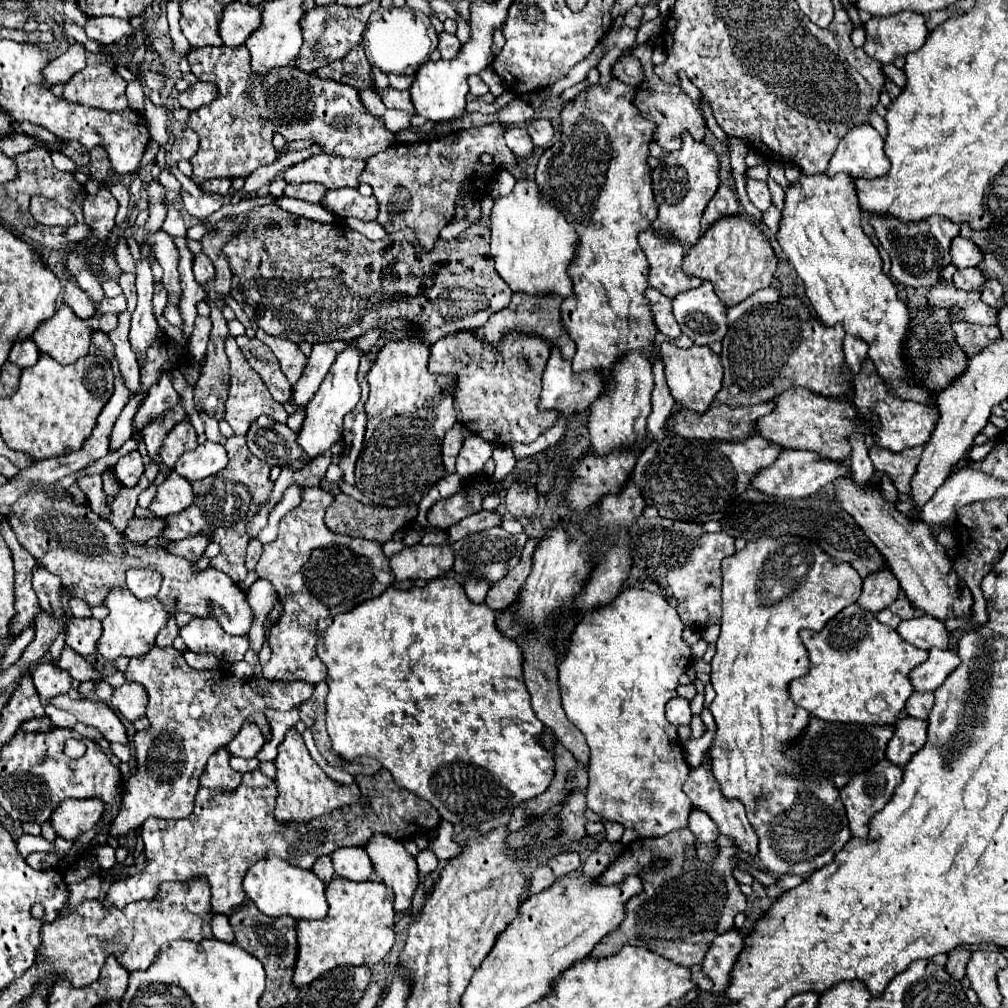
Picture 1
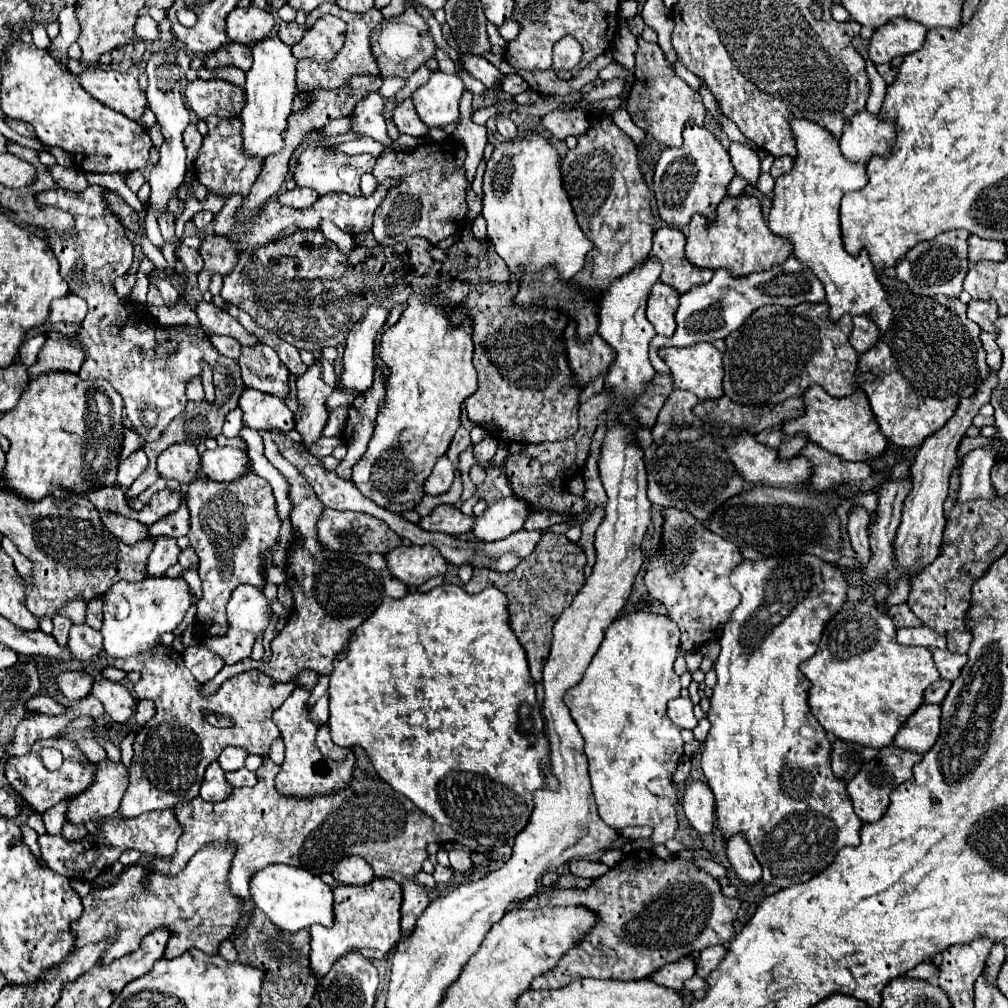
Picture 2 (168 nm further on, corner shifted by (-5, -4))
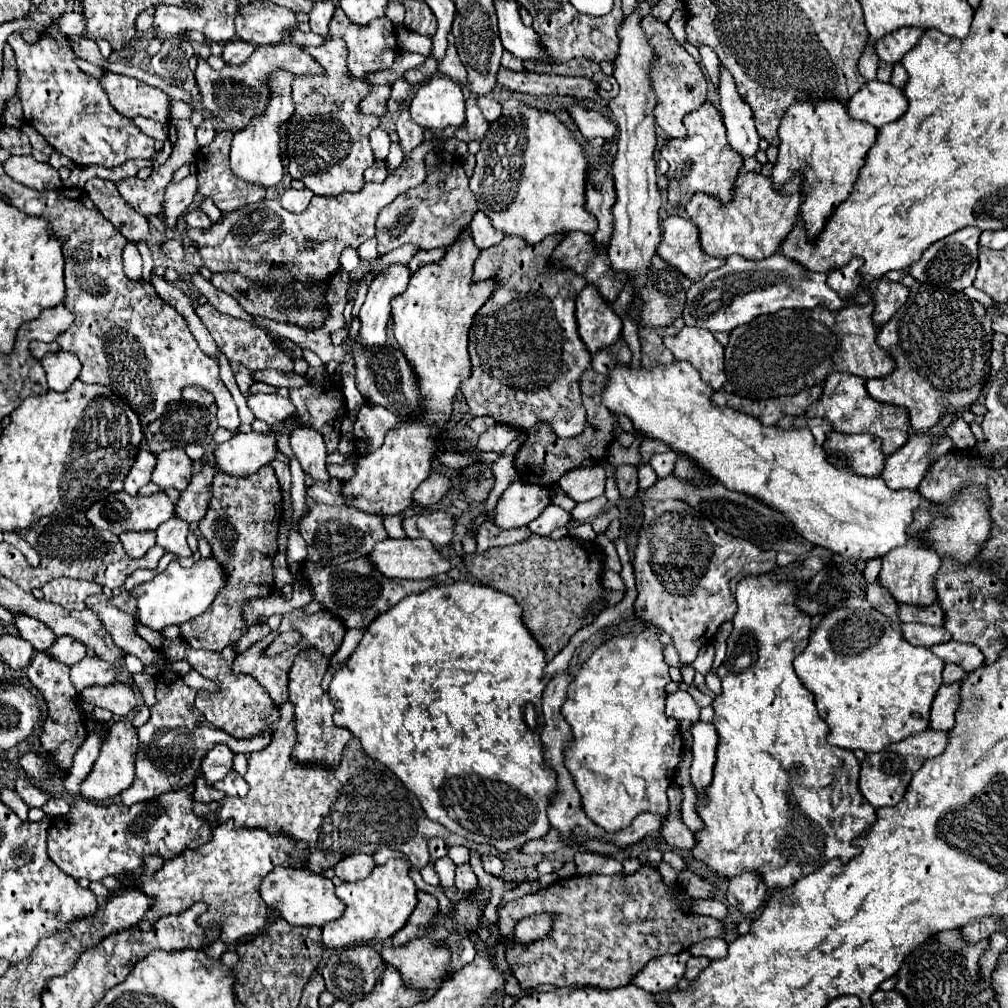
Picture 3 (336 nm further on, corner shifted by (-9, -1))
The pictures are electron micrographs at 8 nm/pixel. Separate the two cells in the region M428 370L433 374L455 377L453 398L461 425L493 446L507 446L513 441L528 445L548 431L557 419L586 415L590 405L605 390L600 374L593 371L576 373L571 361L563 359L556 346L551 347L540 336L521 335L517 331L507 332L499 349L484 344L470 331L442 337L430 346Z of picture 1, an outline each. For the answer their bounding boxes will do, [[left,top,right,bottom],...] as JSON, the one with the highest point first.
[[428,331,559,446],[539,346,605,417]]

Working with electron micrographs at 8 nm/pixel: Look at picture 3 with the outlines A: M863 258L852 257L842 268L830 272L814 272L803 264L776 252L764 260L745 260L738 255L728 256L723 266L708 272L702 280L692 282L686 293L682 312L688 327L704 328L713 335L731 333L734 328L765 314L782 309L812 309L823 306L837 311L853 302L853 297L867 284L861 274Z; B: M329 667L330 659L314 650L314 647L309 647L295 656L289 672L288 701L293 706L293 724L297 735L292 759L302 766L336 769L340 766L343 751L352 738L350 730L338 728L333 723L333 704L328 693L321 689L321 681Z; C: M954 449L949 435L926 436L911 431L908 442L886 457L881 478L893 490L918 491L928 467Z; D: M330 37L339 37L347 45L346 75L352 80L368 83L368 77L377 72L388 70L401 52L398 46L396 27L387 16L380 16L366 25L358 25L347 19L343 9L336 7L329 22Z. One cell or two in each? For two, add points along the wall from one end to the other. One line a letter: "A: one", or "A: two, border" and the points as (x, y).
A: two, border (828, 273), (825, 280), (826, 283), (847, 305)
B: one
C: one
D: one

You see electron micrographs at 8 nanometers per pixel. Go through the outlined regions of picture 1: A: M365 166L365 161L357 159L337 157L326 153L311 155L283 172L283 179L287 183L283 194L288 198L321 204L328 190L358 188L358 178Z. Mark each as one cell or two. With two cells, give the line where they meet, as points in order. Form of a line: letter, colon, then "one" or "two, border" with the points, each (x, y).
A: two, border (287, 184), (314, 181), (329, 189)

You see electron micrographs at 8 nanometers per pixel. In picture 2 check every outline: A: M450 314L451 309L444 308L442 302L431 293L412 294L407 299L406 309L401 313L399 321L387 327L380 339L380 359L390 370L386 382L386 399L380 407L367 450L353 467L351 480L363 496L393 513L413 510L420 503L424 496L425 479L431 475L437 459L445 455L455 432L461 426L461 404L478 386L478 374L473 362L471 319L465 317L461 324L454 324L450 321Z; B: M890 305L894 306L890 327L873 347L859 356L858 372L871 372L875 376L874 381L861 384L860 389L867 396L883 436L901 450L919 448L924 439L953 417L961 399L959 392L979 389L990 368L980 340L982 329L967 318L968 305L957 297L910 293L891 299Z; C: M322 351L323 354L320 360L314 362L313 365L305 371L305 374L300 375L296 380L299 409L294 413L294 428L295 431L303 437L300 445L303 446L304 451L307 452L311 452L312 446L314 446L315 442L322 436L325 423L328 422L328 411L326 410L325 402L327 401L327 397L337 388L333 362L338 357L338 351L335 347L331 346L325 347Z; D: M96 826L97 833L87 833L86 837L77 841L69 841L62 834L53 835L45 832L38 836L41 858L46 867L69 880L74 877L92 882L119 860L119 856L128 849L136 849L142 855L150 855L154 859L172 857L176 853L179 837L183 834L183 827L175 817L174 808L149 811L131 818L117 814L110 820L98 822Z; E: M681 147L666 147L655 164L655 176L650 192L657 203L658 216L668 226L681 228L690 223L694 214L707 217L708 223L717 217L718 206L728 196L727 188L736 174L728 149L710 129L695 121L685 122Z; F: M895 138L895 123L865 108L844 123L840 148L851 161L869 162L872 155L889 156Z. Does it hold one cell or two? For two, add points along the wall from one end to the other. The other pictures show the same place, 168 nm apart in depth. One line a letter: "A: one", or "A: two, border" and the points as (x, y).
A: one
B: one
C: one
D: one
E: one
F: one

